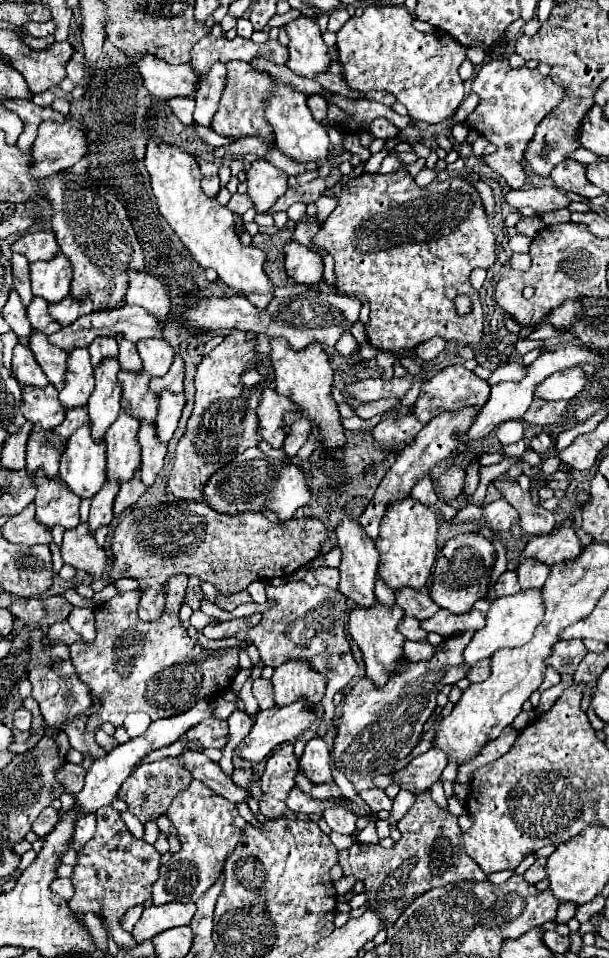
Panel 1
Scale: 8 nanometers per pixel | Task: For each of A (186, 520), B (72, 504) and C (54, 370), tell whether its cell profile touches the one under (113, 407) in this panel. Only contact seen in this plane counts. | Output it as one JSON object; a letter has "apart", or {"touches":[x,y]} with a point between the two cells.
{"A":"apart","B":"apart","C":"apart"}

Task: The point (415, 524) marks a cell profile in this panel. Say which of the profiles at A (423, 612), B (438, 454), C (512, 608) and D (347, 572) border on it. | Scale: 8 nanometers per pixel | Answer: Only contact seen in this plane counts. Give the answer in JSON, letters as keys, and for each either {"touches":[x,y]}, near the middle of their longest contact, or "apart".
{"A":{"touches":[411,588]},"B":{"touches":[385,513]},"C":"apart","D":{"touches":[379,558]}}

